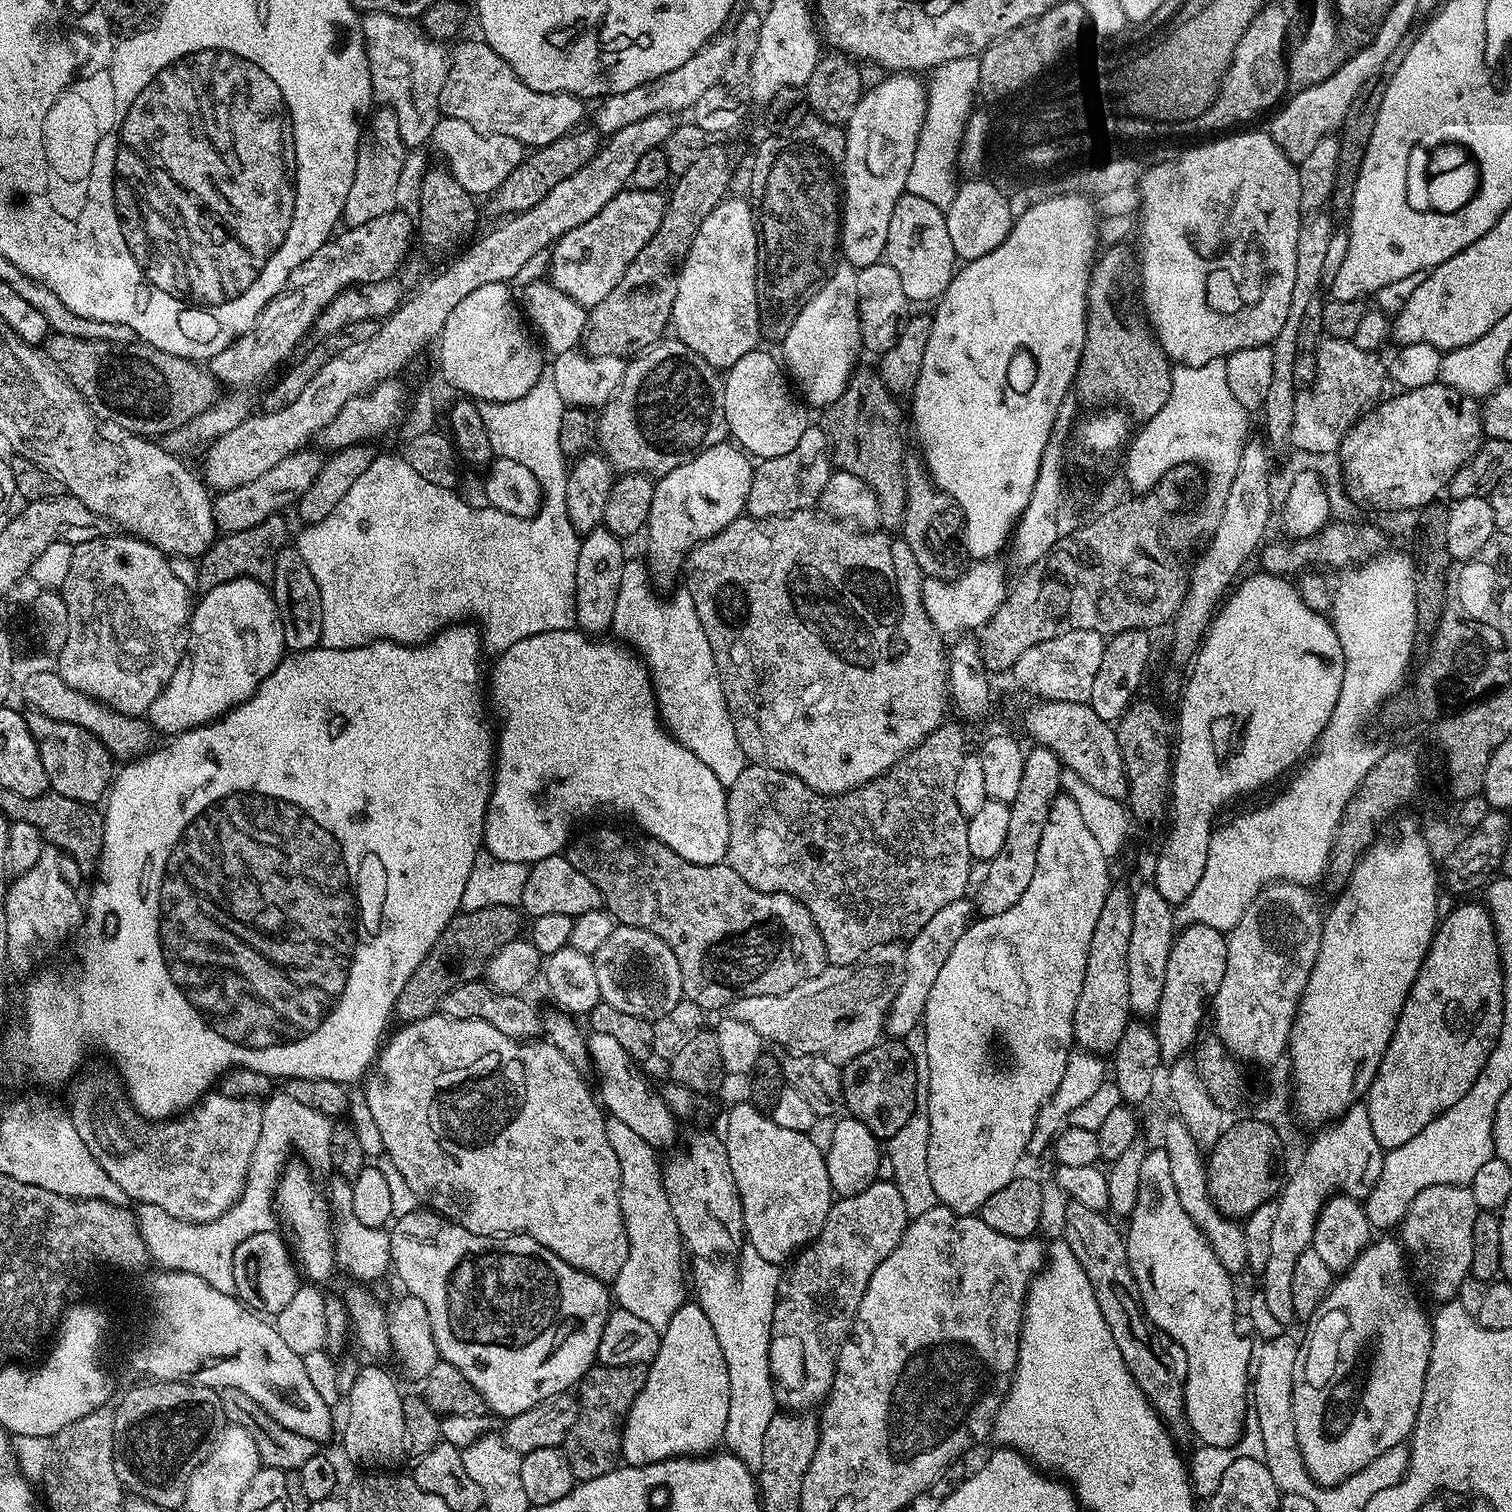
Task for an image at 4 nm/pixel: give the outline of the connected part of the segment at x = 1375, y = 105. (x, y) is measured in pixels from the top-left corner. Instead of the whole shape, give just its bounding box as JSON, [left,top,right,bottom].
[1330,47,1404,214]

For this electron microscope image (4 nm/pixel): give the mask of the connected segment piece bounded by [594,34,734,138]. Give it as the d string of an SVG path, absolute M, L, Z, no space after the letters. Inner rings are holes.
M721 34L706 45L694 58L682 62L678 70L670 70L670 74L662 74L662 78L654 78L650 82L642 82L642 86L634 86L634 90L626 90L622 94L603 97L596 108L596 124L594 128L601 137L614 135L622 126L630 126L633 122L642 122L642 118L650 118L650 114L687 113L696 107L698 98L710 90L710 86L719 84L726 66L730 66L730 58L734 54L734 42L731 35Z

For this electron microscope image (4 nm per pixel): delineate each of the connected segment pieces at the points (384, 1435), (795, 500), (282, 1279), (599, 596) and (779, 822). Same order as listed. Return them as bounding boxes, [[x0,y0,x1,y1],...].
[[344,1366,405,1466],[746,426,834,516],[234,1231,302,1314],[575,526,626,638],[726,722,974,966]]

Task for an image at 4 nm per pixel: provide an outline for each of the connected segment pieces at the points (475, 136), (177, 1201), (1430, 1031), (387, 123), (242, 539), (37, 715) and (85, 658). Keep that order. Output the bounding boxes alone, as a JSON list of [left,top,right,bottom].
[[430,116,526,198],[66,1071,262,1224],[1366,903,1504,1150],[342,106,406,228],[195,514,288,593],[26,710,114,805],[58,534,194,717]]

